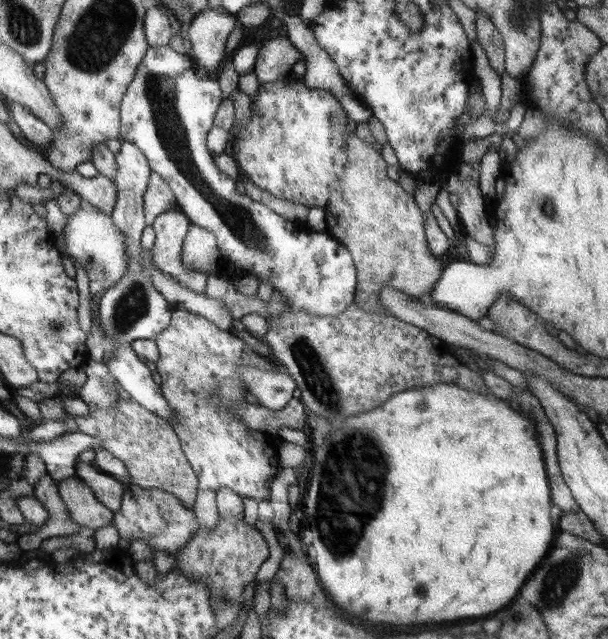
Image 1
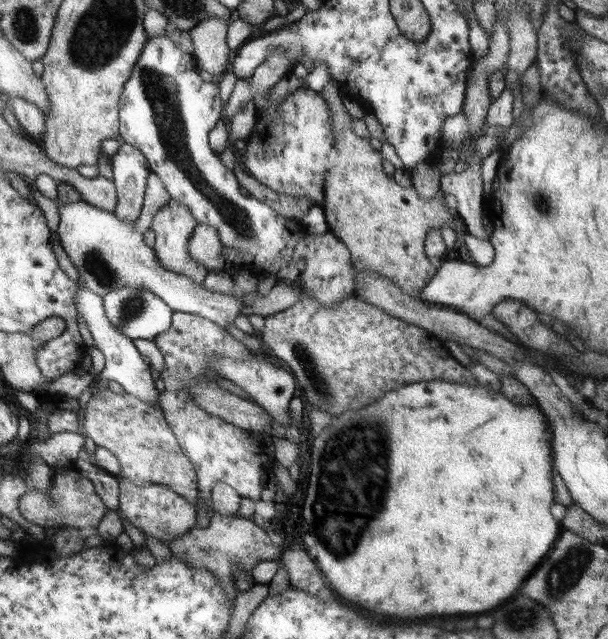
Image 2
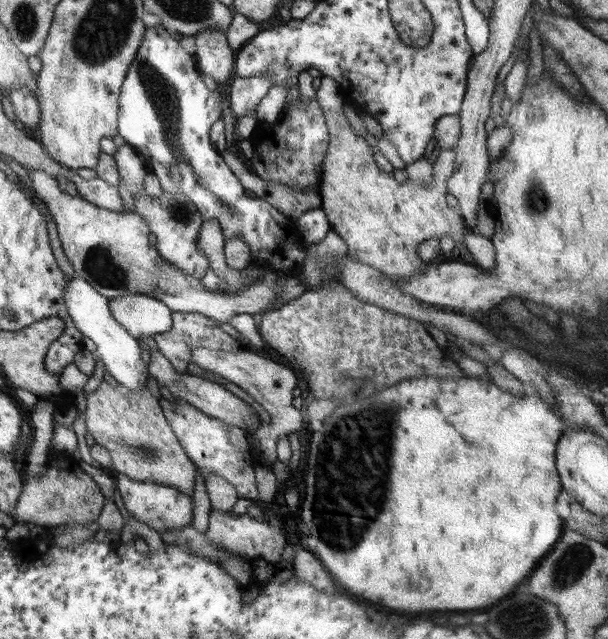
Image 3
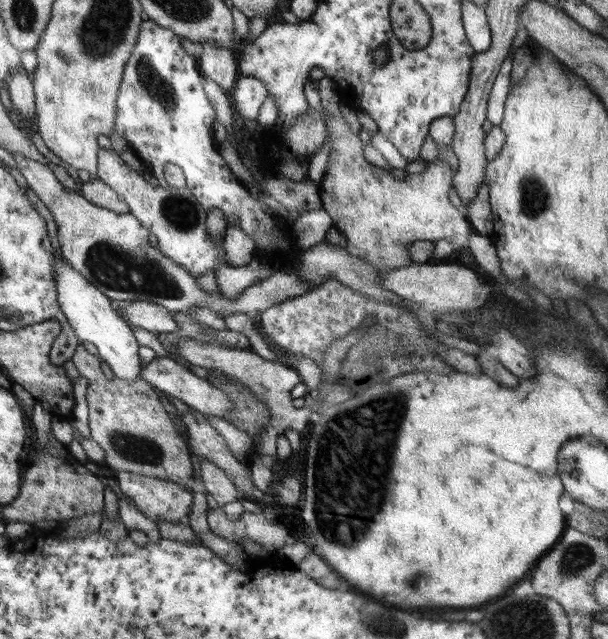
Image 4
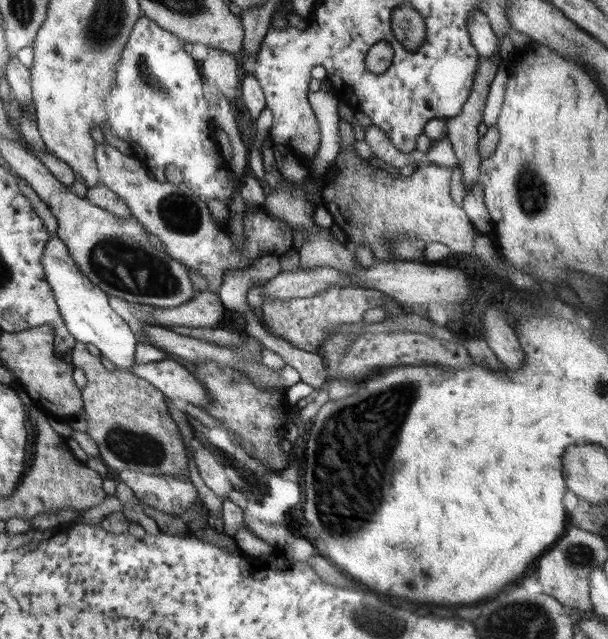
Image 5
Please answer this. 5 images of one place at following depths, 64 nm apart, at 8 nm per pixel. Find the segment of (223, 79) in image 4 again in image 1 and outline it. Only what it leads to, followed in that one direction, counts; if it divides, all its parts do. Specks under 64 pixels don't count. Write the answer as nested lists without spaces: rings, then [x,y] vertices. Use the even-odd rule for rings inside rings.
[[[215,10],[199,14],[187,26],[187,40],[191,44],[189,52],[195,58],[195,64],[201,66],[201,70],[215,74],[221,72],[217,68],[227,54],[225,40],[233,26],[237,26],[237,18],[233,14],[221,14]]]

